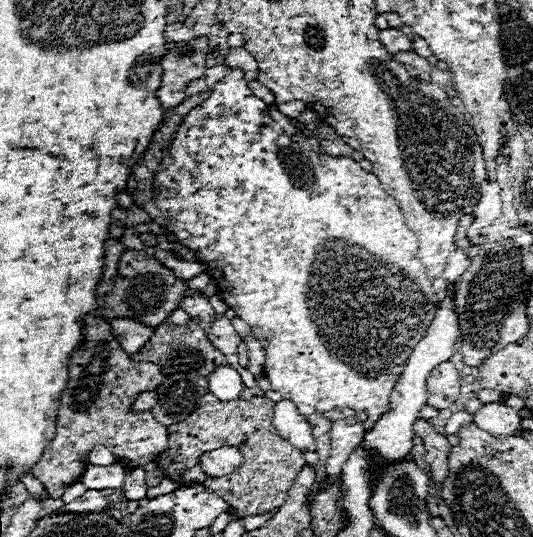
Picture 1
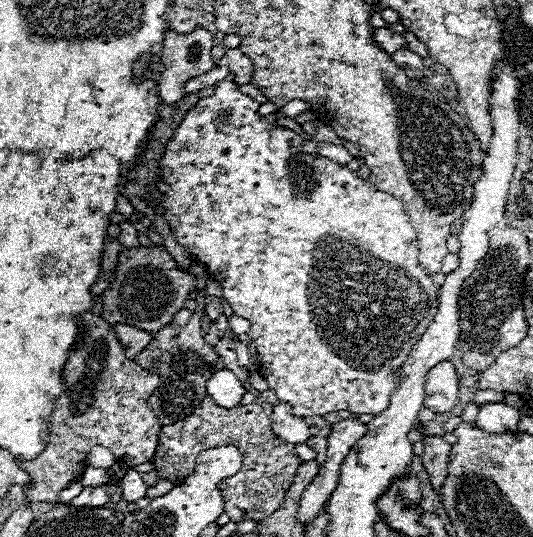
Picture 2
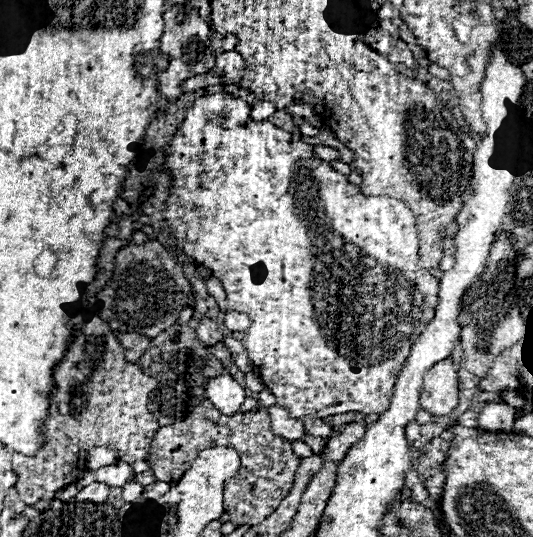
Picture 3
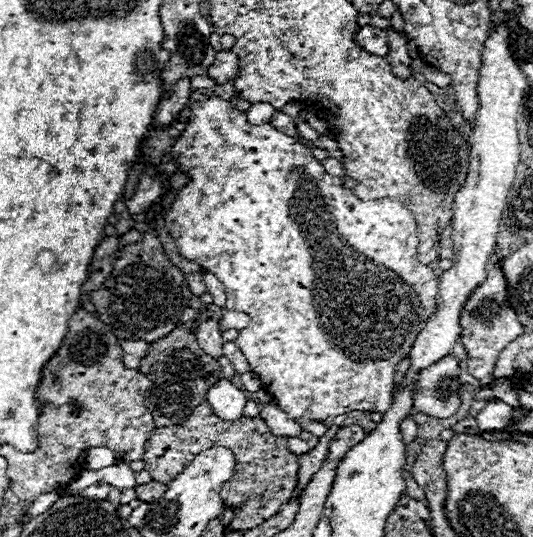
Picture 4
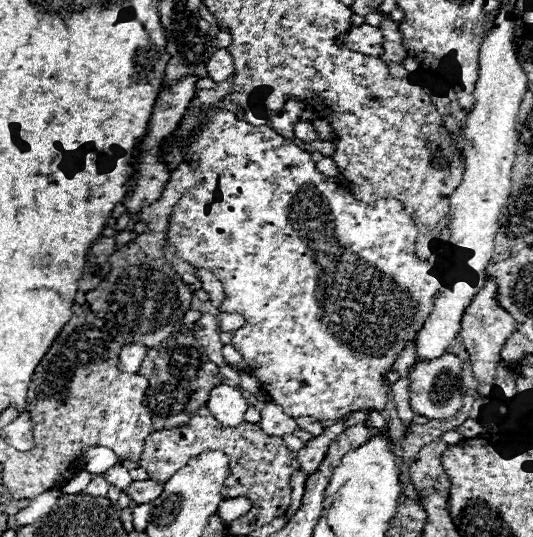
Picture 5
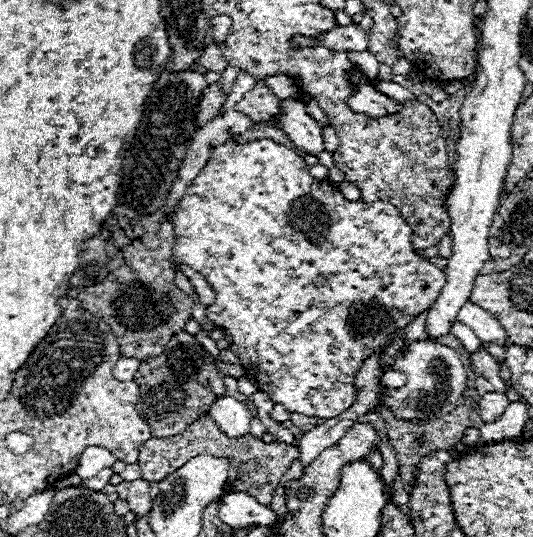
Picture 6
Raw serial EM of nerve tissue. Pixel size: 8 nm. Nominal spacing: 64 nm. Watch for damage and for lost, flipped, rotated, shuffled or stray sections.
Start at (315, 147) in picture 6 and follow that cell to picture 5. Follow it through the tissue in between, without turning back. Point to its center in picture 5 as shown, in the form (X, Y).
(305, 131)

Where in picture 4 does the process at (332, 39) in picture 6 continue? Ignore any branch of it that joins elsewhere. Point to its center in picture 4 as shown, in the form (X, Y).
(374, 42)

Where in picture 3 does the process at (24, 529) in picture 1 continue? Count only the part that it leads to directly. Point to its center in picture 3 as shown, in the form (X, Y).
(11, 533)

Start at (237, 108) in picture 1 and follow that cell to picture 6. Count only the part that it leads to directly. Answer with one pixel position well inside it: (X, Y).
(307, 286)

